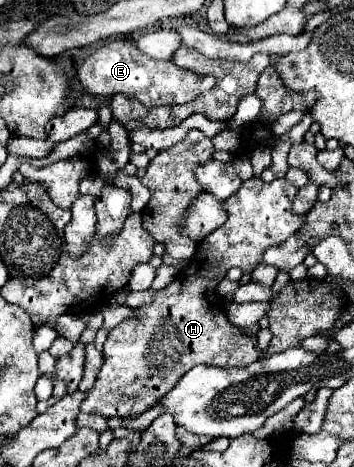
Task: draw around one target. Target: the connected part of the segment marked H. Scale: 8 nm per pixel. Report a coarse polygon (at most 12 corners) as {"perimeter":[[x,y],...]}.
{"perimeter":[[253,177],[189,269],[109,331],[87,413],[135,417],[193,365],[245,367],[257,339],[215,289],[305,217]]}

